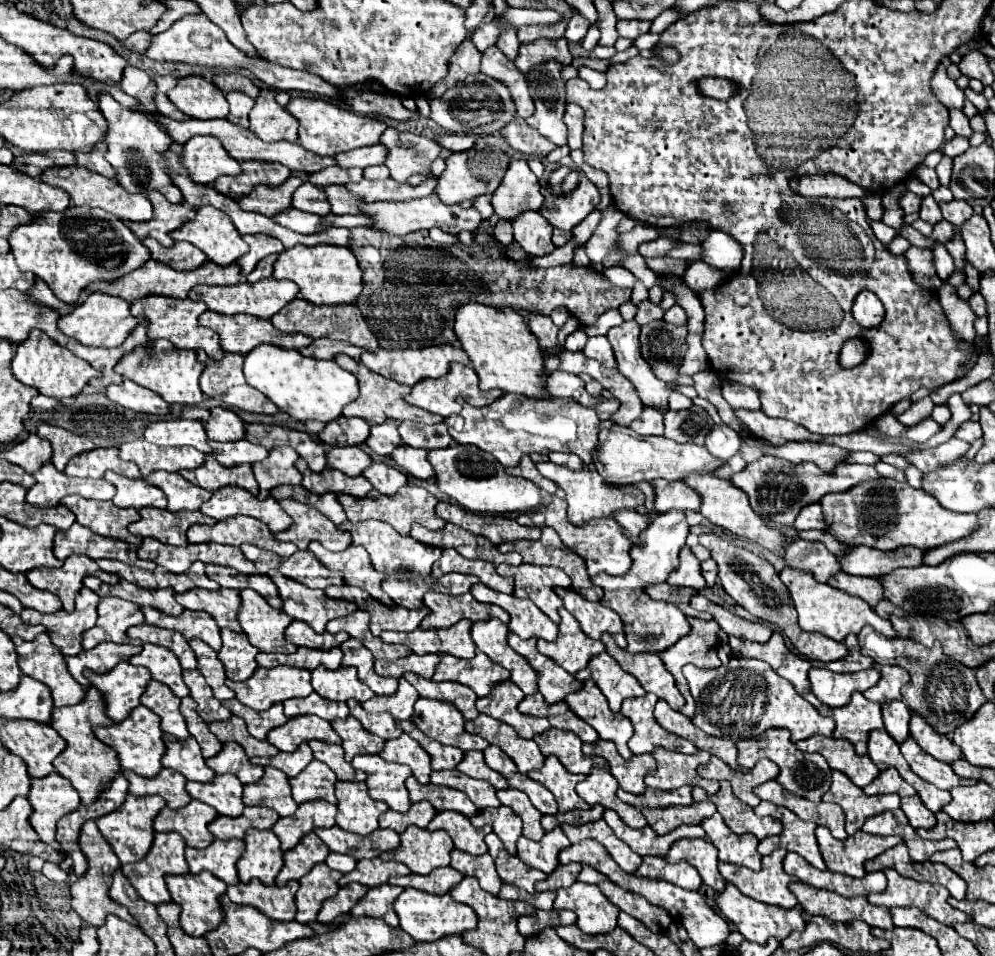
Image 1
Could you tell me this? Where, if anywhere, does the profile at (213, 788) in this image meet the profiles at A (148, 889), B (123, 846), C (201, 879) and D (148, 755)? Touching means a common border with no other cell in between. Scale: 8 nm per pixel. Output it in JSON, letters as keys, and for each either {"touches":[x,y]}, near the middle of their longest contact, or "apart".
{"A":"apart","B":"apart","C":"apart","D":"apart"}

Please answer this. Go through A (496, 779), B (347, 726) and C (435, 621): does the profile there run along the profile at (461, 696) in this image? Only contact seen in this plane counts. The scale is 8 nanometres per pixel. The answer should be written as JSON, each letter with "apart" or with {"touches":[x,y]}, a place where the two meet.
{"A":"apart","B":"apart","C":"apart"}

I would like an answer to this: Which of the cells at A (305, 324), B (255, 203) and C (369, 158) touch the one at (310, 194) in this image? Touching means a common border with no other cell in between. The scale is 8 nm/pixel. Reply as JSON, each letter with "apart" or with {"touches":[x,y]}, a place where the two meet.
{"A":"apart","B":{"touches":[293,195]},"C":"apart"}

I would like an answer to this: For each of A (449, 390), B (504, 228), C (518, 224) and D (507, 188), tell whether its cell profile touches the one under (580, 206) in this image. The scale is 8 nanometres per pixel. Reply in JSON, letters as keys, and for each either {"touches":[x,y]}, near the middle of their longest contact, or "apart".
{"A":"apart","B":"apart","C":{"touches":[546,219]},"D":{"touches":[543,195]}}

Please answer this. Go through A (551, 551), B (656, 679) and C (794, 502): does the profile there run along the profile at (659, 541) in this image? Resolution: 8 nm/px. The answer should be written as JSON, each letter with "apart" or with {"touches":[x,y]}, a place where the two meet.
{"A":{"touches":[599,586]},"B":{"touches":[640,652]},"C":"apart"}

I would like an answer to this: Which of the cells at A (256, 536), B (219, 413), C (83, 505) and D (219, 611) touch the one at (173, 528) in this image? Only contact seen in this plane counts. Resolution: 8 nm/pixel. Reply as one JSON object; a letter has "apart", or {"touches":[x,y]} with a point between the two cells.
{"A":{"touches":[197,523]},"B":"apart","C":{"touches":[134,522]},"D":"apart"}

